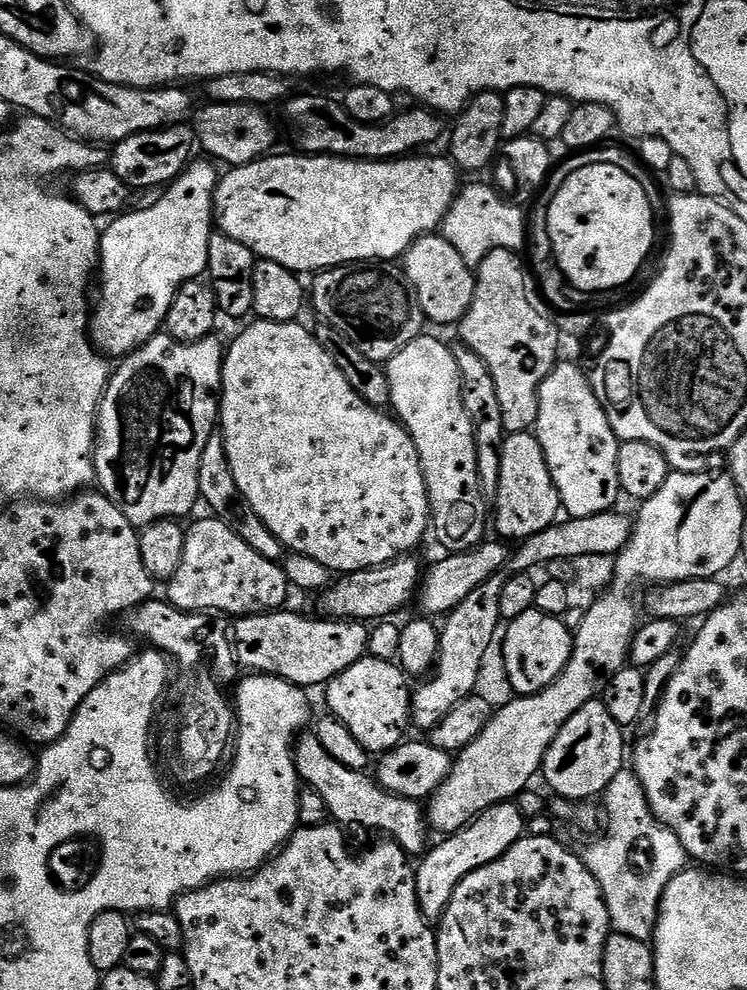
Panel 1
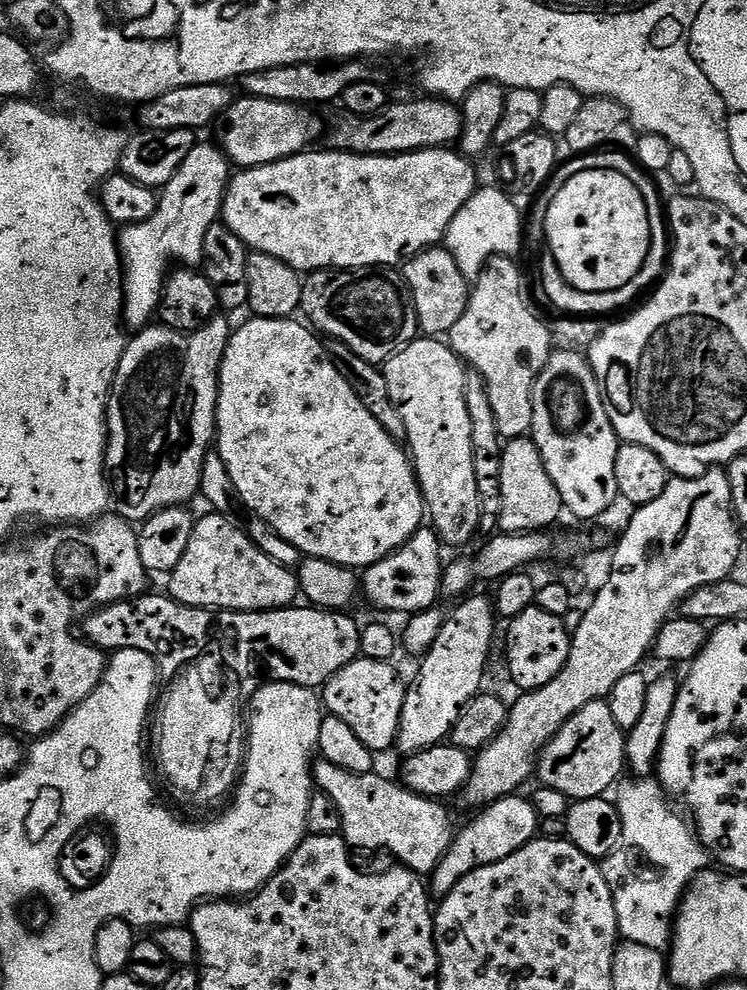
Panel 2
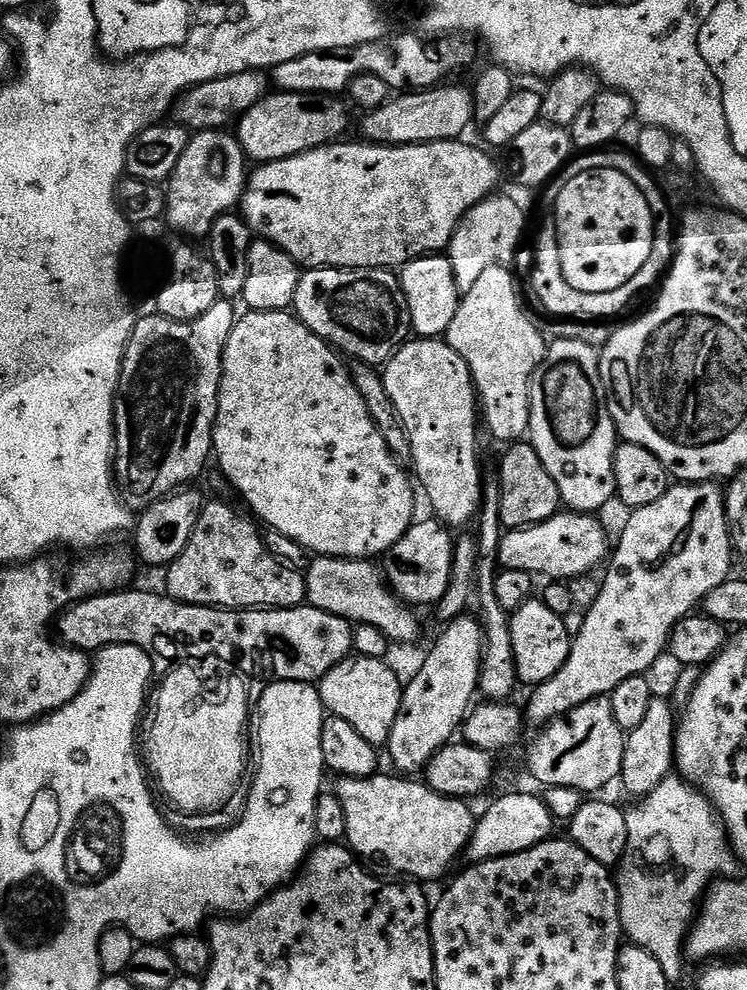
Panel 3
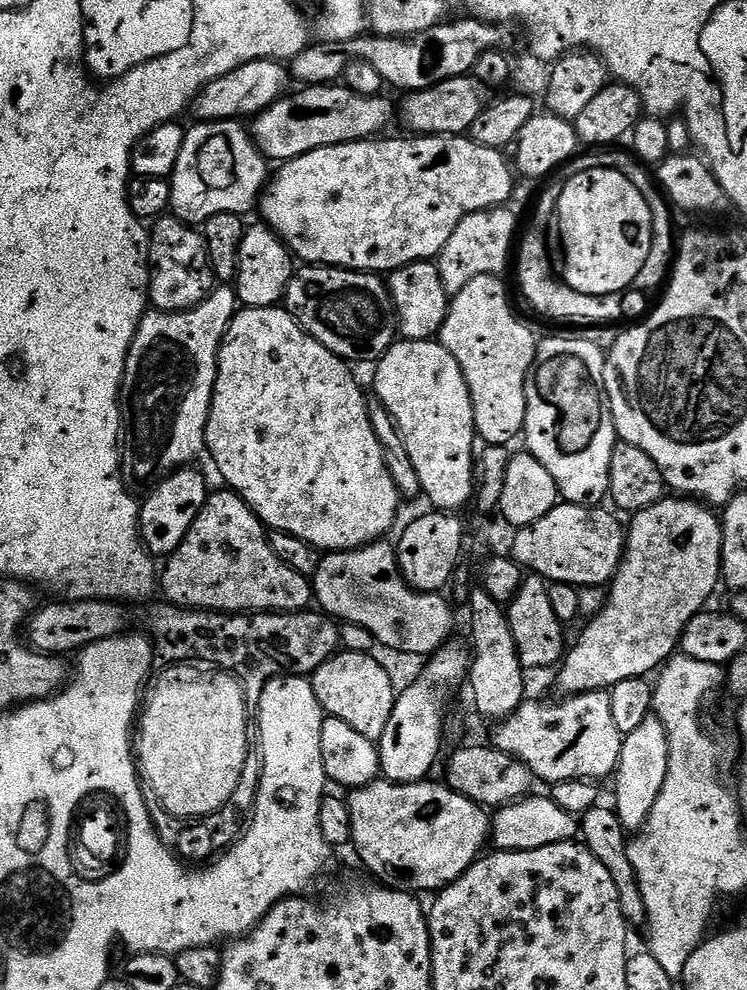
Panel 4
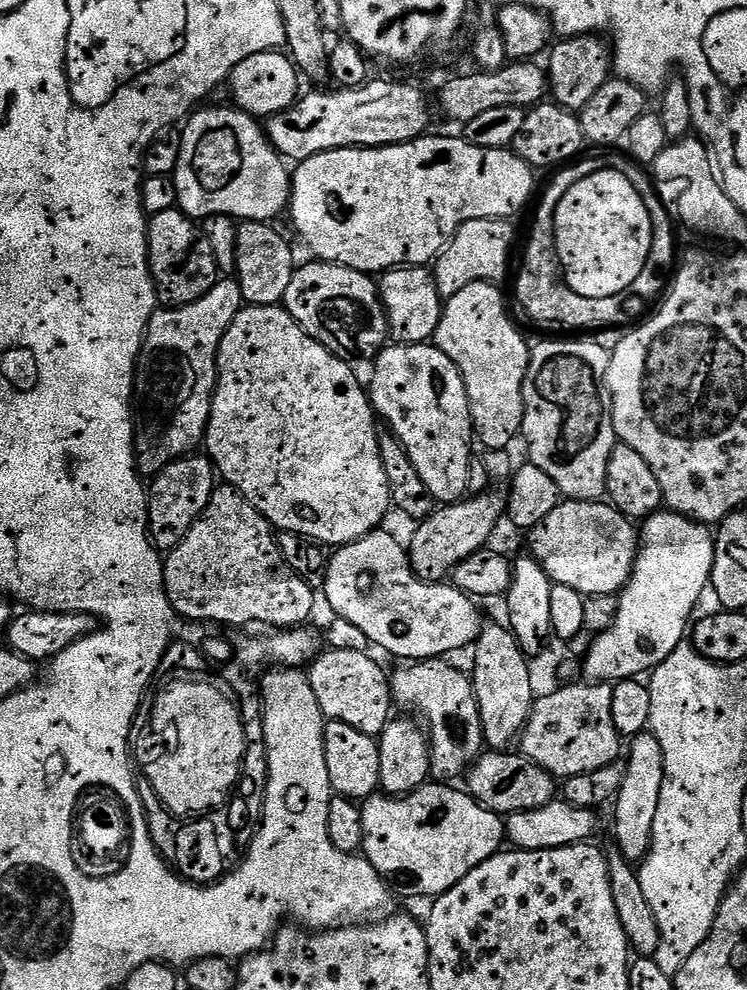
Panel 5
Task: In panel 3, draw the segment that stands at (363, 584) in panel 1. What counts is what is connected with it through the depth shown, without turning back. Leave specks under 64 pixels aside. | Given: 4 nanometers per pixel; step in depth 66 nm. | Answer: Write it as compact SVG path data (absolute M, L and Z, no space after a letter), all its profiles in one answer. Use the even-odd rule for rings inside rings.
M429 518L413 522L404 538L382 557L382 571L392 593L409 606L437 605L451 581L453 543L453 533L441 521Z

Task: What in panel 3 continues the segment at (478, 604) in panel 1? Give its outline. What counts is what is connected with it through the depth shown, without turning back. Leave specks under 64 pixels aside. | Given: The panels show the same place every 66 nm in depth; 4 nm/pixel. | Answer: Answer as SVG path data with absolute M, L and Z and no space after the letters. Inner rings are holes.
M463 614L457 616L454 620L449 620L447 623L440 628L440 637L432 644L432 649L428 652L428 657L420 664L420 669L412 676L412 681L405 683L403 685L401 694L400 694L400 705L398 706L398 718L394 718L394 726L390 730L390 738L386 745L386 751L388 751L388 756L392 759L392 764L397 773L400 774L416 774L419 773L422 769L426 768L430 758L438 751L442 750L446 745L453 743L454 737L452 736L461 731L464 717L468 715L470 709L473 707L474 699L472 700L472 695L476 696L479 689L479 672L480 672L480 662L484 654L484 631L481 628L481 622L475 615L470 616L471 614Z

